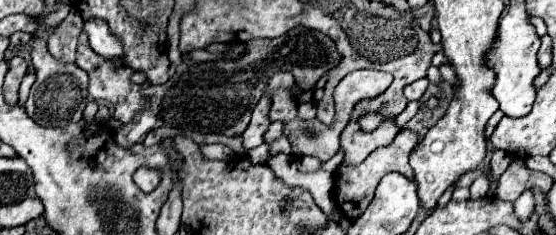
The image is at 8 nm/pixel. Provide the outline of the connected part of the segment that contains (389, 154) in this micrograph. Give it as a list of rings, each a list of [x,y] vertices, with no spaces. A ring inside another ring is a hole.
[[[400,129],[390,145],[374,149],[374,153],[370,153],[370,157],[366,157],[360,165],[356,165],[356,167],[342,167],[342,169],[336,171],[336,185],[334,185],[336,191],[334,191],[334,195],[336,195],[338,207],[344,211],[344,215],[348,219],[356,219],[356,217],[360,217],[364,213],[364,209],[368,207],[368,203],[374,197],[374,191],[376,191],[380,179],[386,173],[398,171],[398,173],[404,173],[406,177],[412,177],[408,155],[416,147],[416,143],[418,143],[418,135],[416,133],[412,133],[410,129]]]

